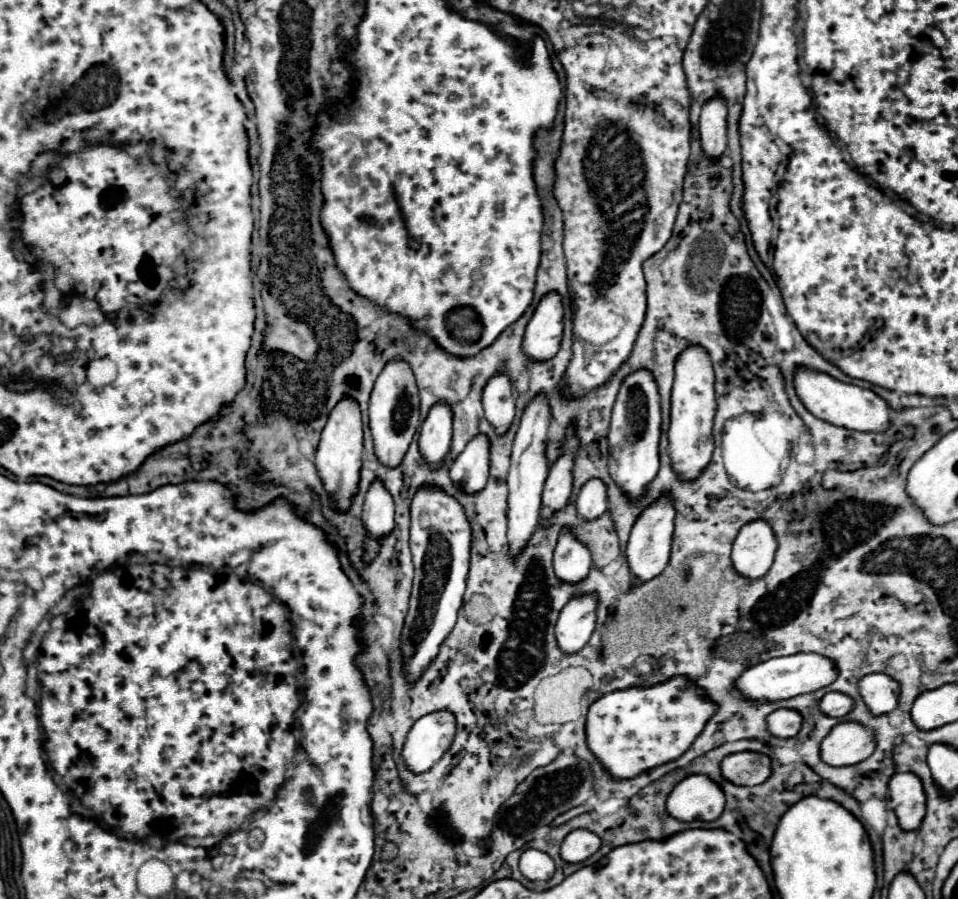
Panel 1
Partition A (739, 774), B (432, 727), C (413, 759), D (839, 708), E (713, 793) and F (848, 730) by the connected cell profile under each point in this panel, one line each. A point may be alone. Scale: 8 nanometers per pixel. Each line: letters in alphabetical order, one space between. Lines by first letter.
A
B C
D
E
F

